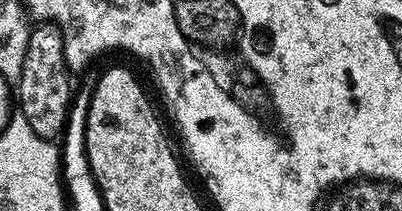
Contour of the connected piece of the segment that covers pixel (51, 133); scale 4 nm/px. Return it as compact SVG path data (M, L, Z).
M40 23L29 32L28 50L24 56L22 63L22 71L18 78L20 84L20 109L19 116L26 119L26 123L30 123L30 127L34 127L34 131L38 131L38 135L47 141L59 138L65 132L68 123L68 110L74 96L74 77L70 72L66 63L66 55L64 54L64 36L58 26L51 23Z

